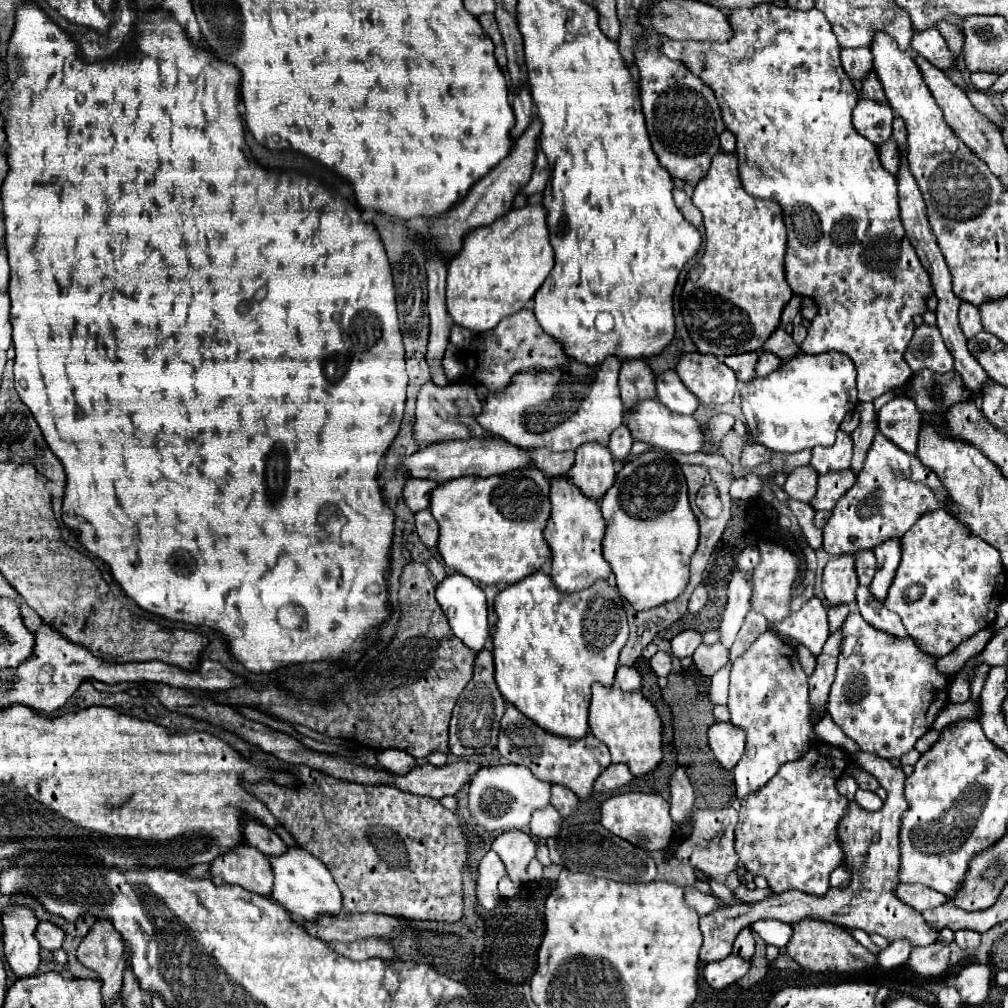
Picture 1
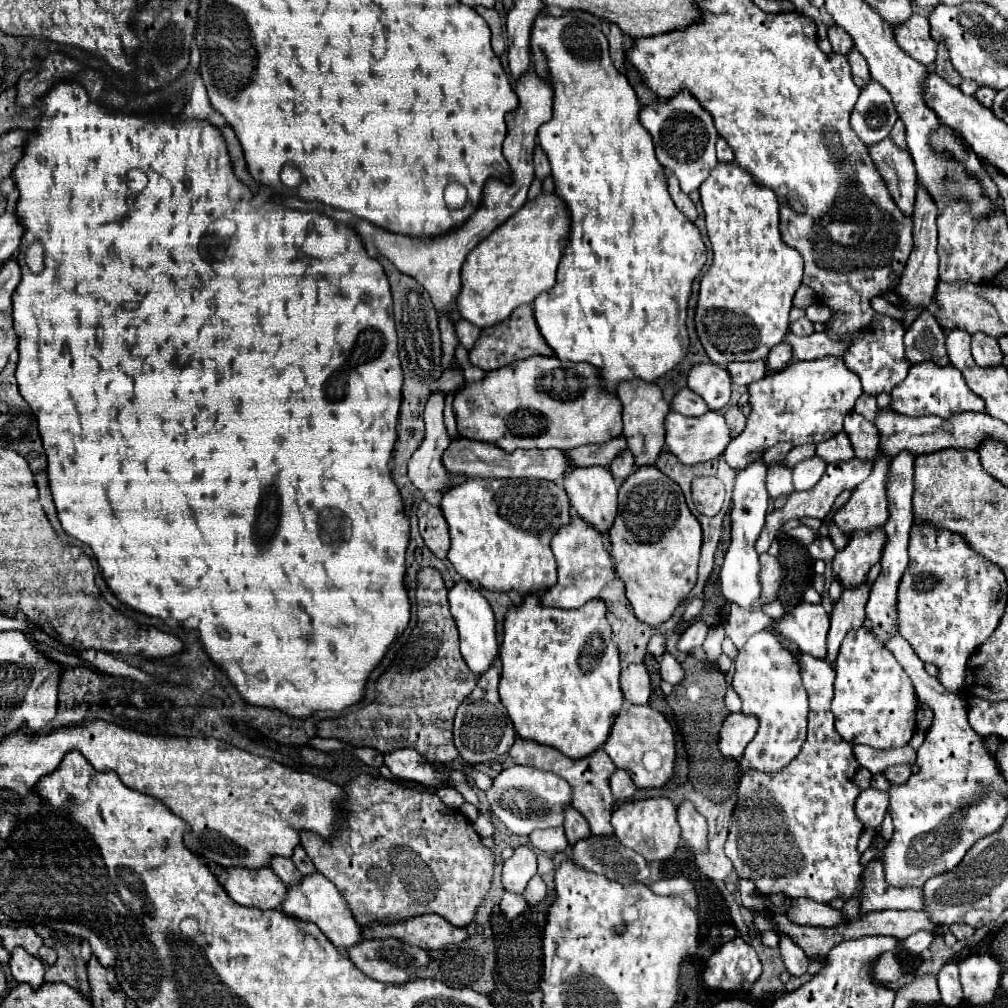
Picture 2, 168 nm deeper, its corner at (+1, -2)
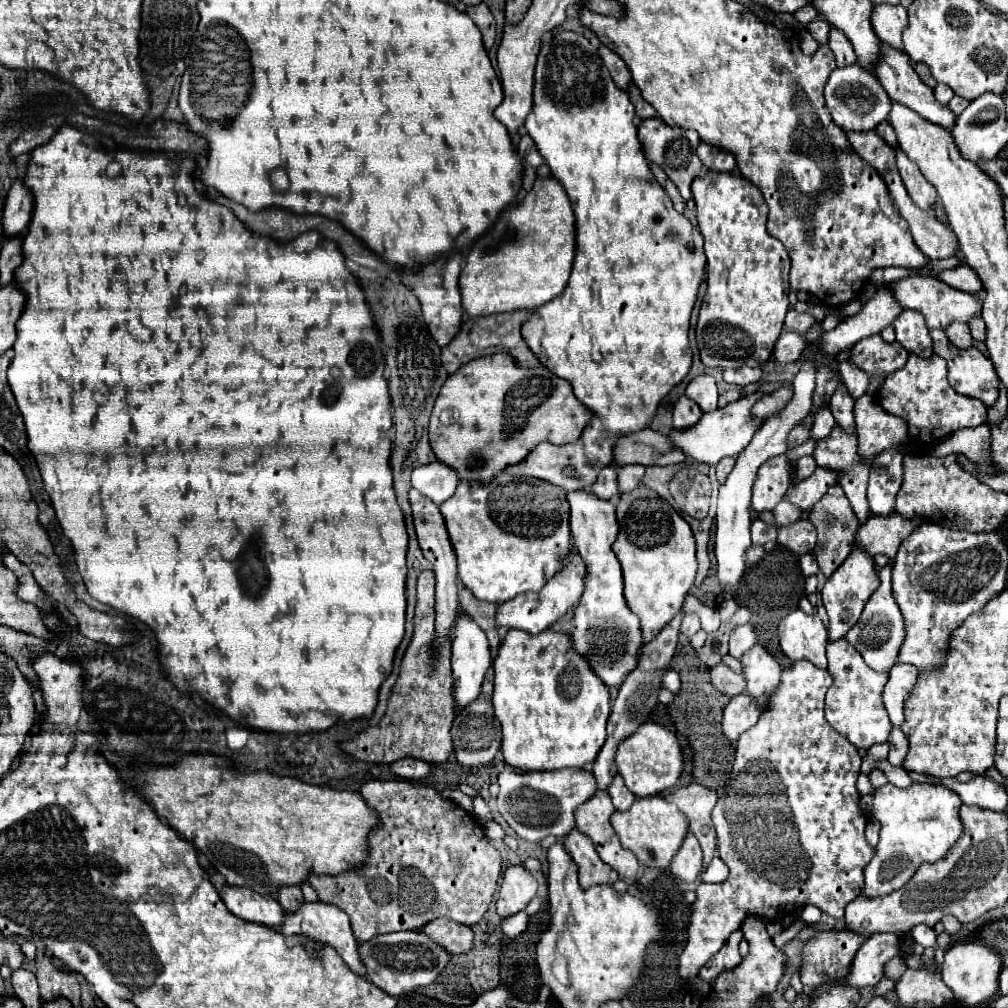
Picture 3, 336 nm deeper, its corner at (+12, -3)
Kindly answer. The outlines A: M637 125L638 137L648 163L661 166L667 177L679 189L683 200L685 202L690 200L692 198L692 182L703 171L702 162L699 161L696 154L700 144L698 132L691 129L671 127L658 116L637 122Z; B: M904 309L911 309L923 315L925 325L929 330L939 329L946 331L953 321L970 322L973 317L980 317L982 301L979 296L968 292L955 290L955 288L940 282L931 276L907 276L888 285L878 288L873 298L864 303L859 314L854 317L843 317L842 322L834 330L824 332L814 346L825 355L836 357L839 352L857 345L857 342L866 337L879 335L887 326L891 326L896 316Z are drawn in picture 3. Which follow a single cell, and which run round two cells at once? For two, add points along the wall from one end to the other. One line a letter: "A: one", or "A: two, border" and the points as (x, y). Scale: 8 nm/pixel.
A: one
B: two, border (888, 285), (892, 297), (904, 308)

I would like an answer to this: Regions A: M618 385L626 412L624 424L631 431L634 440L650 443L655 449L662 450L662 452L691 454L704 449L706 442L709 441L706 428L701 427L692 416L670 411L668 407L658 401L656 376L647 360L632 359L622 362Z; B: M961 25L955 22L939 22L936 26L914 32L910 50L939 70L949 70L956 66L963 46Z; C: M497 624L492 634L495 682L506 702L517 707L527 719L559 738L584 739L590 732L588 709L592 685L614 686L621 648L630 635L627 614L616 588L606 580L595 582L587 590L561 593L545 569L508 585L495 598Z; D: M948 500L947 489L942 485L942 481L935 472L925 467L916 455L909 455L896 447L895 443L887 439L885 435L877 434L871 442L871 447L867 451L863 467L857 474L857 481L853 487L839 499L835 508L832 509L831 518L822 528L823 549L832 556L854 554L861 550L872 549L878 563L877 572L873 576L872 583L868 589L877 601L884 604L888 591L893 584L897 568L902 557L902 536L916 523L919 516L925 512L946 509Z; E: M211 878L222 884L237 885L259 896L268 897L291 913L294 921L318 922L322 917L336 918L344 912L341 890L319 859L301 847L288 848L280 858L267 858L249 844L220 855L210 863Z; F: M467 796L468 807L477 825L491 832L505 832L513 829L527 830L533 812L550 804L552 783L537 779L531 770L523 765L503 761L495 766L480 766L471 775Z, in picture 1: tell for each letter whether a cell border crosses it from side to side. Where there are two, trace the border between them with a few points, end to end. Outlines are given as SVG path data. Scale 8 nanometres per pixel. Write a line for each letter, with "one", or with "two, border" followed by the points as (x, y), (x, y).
A: two, border (657, 400), (647, 398), (640, 401), (631, 413), (626, 414)
B: two, border (936, 26), (936, 29), (944, 38), (949, 50), (953, 54), (955, 62)
C: one
D: two, border (900, 537), (898, 535), (890, 536), (879, 543), (874, 549)
E: two, border (269, 858), (273, 875), (270, 897)
F: one

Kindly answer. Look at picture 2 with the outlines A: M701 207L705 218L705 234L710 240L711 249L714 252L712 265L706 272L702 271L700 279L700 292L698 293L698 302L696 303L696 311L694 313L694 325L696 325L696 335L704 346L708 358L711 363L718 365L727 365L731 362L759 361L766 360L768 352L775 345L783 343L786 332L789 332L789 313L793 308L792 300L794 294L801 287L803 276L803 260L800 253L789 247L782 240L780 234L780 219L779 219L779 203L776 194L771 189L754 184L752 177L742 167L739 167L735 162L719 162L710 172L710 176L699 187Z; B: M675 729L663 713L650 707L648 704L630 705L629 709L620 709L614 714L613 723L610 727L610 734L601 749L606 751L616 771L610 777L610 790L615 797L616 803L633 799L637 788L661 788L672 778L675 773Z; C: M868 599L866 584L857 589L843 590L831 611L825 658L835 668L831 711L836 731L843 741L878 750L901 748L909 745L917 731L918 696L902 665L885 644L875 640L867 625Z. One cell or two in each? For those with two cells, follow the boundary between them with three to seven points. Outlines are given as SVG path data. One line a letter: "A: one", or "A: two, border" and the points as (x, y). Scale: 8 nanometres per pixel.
A: one
B: two, border (617, 768), (622, 768), (637, 787)
C: two, border (866, 625), (852, 628), (843, 637), (834, 666)

